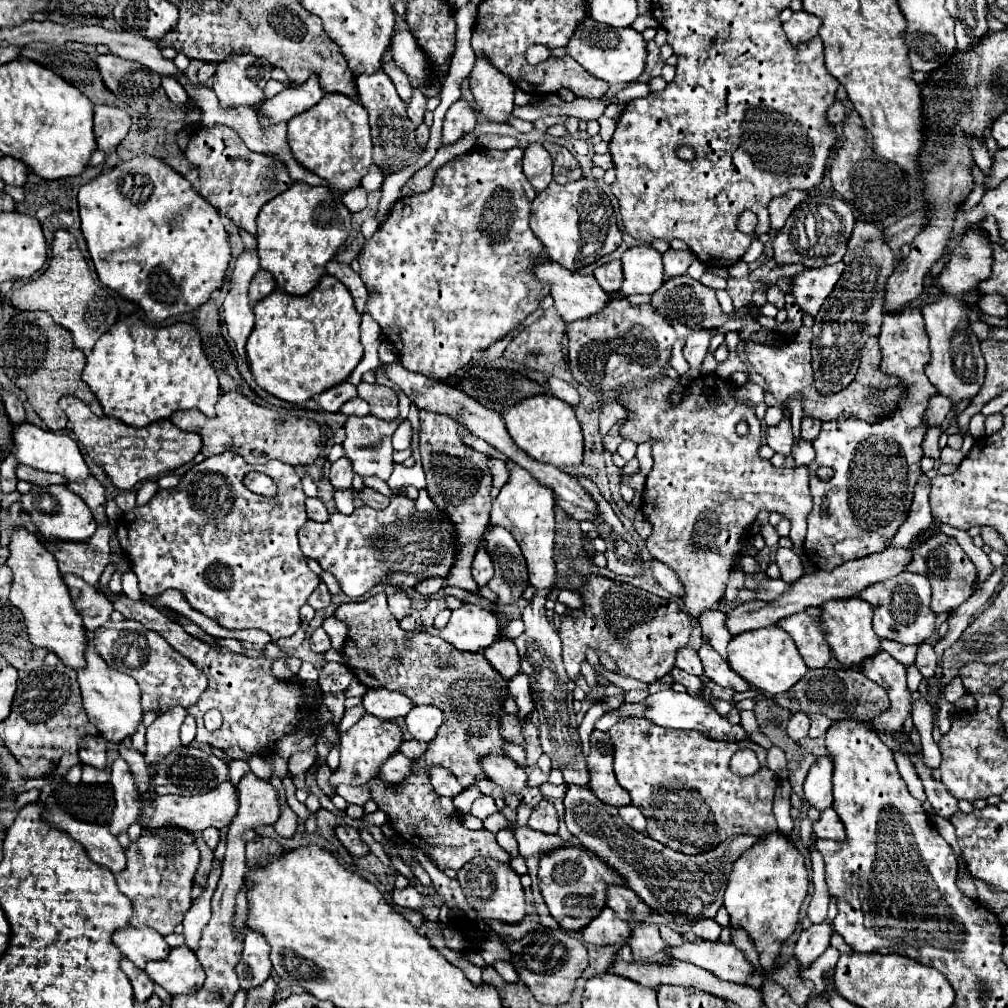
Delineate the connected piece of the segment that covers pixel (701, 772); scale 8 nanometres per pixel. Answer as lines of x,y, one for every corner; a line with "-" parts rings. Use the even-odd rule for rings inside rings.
625,719
617,725
613,725
609,729
609,735
611,735
611,743
615,745
615,775
617,775
617,781
623,789
629,791
631,795
631,801
635,807
639,807
647,819
647,835
659,843
663,843
665,847
673,849
673,851
679,851
679,853
685,853
685,855
697,855
697,853
703,853
703,851
711,851
711,847
717,847
719,843
723,843
723,839
731,839
731,835
765,835
765,833
771,833
771,831
777,831
777,823
775,823
775,817
773,817
773,797
775,797
775,789
777,789
777,775
767,767
767,749
763,749
761,745
749,741
749,739
743,739
739,743
725,743
725,741
717,741
717,739
709,739
705,735
701,735
699,731
677,731
677,729
663,729
647,719
-
739,749
753,749
759,763
761,763
761,769
751,775
751,777
743,777
743,775
737,775
729,769
729,759
733,757
735,751

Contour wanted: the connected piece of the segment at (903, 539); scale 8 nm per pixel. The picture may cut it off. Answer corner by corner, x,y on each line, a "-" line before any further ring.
923,473
915,485
915,495
907,521
903,523
903,527
899,527
895,539
891,539
893,547
907,547
915,535
919,535
921,531
933,525
933,515
929,507
929,487
931,487
931,479

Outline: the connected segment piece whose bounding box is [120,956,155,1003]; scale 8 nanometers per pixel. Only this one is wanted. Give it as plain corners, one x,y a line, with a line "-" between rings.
124,956
121,959
120,967
123,973
129,977
131,985
133,985
135,999
137,999
139,1003
145,1003
145,1001
153,995
155,983
149,979
149,975
147,975
143,969
137,969
137,967

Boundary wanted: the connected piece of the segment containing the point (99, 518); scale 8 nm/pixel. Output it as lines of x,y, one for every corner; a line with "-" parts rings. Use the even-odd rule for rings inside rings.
91,477
87,481
81,481
81,483
79,481
67,481
67,487
87,503
87,507
91,509
91,513
93,513
93,517
99,525
109,523
107,515
105,515
105,501
107,501
105,499
105,489
95,477

